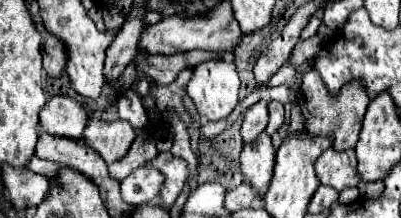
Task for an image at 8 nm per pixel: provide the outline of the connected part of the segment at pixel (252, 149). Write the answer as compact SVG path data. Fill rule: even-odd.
M263 131L241 151L241 173L245 181L251 181L251 185L259 189L259 199L263 199L263 193L267 191L273 165L275 165L275 147L271 137Z

